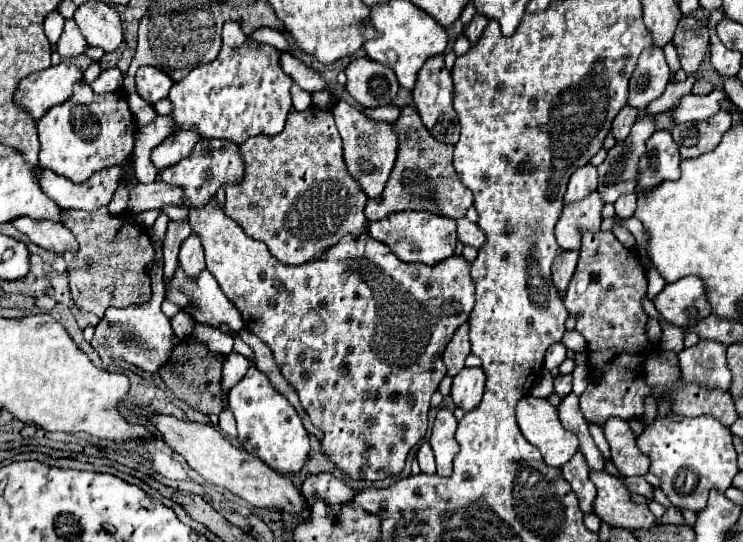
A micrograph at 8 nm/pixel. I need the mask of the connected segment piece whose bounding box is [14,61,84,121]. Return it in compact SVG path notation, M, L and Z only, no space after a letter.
M62 61L56 67L36 71L16 87L14 101L38 121L50 107L64 103L72 95L72 85L82 81L82 71L74 63Z

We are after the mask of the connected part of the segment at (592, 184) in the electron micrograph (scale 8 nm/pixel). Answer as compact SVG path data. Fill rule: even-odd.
M584 165L580 169L574 171L574 175L570 177L566 195L564 195L564 205L572 205L576 201L582 201L584 197L588 197L594 189L598 187L598 173L596 167L592 165Z

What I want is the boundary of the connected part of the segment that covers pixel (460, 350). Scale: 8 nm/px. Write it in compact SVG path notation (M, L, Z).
M460 325L460 329L456 329L452 341L448 343L446 351L444 351L444 363L448 367L448 375L454 377L464 369L464 359L470 353L470 341L468 341L468 325Z

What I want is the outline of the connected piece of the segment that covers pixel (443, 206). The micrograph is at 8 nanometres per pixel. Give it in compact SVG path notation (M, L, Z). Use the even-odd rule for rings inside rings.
M404 105L400 107L400 117L392 123L396 135L400 137L400 153L396 153L396 165L388 177L388 185L380 197L368 199L364 213L368 219L382 219L396 211L430 211L442 217L460 219L472 205L472 193L460 183L452 167L454 147L436 141L428 129L422 125L418 113ZM404 175L404 183L402 183Z

